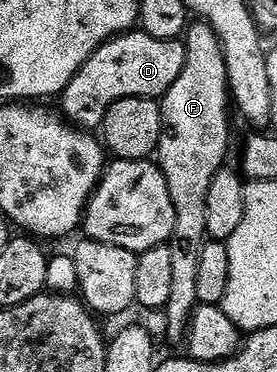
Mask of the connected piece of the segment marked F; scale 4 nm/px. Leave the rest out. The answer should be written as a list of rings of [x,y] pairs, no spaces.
[[[195,22],[185,33],[185,43],[187,46],[185,70],[181,72],[181,78],[173,82],[173,86],[161,100],[163,127],[166,131],[160,136],[157,149],[157,163],[159,169],[165,174],[165,182],[169,186],[169,194],[173,198],[175,207],[175,225],[169,241],[169,247],[173,250],[173,290],[165,309],[167,336],[171,340],[179,341],[186,337],[191,326],[191,315],[200,305],[197,298],[197,266],[201,250],[209,240],[205,222],[209,186],[213,186],[215,175],[224,171],[226,164],[223,163],[226,162],[227,151],[231,148],[231,112],[233,116],[231,82],[227,73],[223,47],[217,34],[208,24]]]

